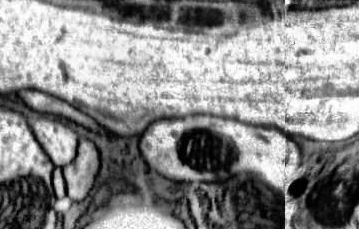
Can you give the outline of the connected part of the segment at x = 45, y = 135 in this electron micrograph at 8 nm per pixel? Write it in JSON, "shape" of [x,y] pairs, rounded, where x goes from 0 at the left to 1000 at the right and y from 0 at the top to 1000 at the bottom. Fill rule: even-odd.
{"shape":[[[114,498],[86,541],[86,568],[153,725],[175,734],[209,690],[214,585],[164,507]]]}

